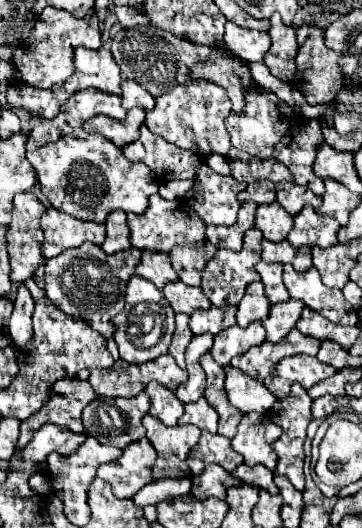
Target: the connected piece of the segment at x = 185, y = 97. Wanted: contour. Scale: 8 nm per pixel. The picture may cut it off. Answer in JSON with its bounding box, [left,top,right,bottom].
[144,80,232,156]

